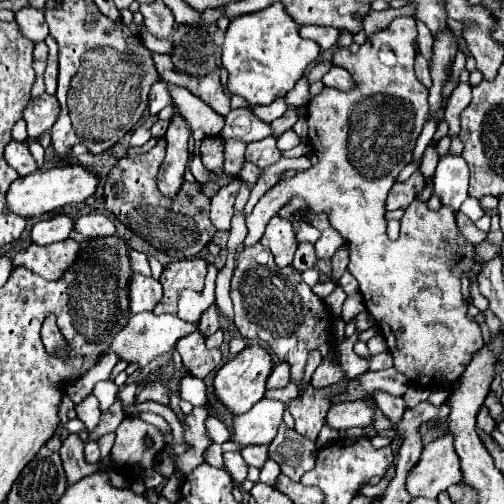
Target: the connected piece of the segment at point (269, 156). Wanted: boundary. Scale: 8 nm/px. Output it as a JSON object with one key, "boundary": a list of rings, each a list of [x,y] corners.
{"boundary":[[[264,138],[260,142],[250,142],[246,146],[246,160],[250,160],[252,164],[256,164],[258,168],[266,168],[270,164],[274,164],[280,158],[280,150],[276,148],[276,138]]]}

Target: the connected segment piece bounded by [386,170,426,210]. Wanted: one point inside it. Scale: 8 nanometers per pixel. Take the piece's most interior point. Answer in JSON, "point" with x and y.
{"point":[401,194]}

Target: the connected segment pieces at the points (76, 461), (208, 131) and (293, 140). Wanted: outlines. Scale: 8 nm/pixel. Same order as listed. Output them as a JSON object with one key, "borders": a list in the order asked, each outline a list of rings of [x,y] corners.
{"borders":[[[[70,434],[60,448],[60,458],[62,458],[62,466],[66,472],[66,480],[68,486],[76,484],[80,478],[96,474],[100,470],[100,466],[96,464],[88,464],[84,460],[84,442],[78,438],[78,434]]],[[[182,88],[182,102],[178,102],[178,108],[182,110],[182,118],[186,118],[192,130],[202,130],[206,136],[220,134],[224,126],[224,118],[214,110],[210,110],[210,106],[206,106],[206,102],[202,102],[190,90]]],[[[286,130],[280,138],[278,138],[278,148],[280,150],[290,150],[290,148],[294,148],[294,146],[298,146],[300,144],[300,138],[292,132],[292,130]]]]}

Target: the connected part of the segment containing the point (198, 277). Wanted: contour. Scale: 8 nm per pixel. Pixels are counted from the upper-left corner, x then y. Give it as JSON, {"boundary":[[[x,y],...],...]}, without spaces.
{"boundary":[[[202,258],[168,264],[160,276],[160,284],[164,286],[164,296],[154,308],[154,314],[168,312],[177,315],[178,292],[182,288],[192,288],[196,292],[202,292],[204,278],[206,278],[206,262]]]}

